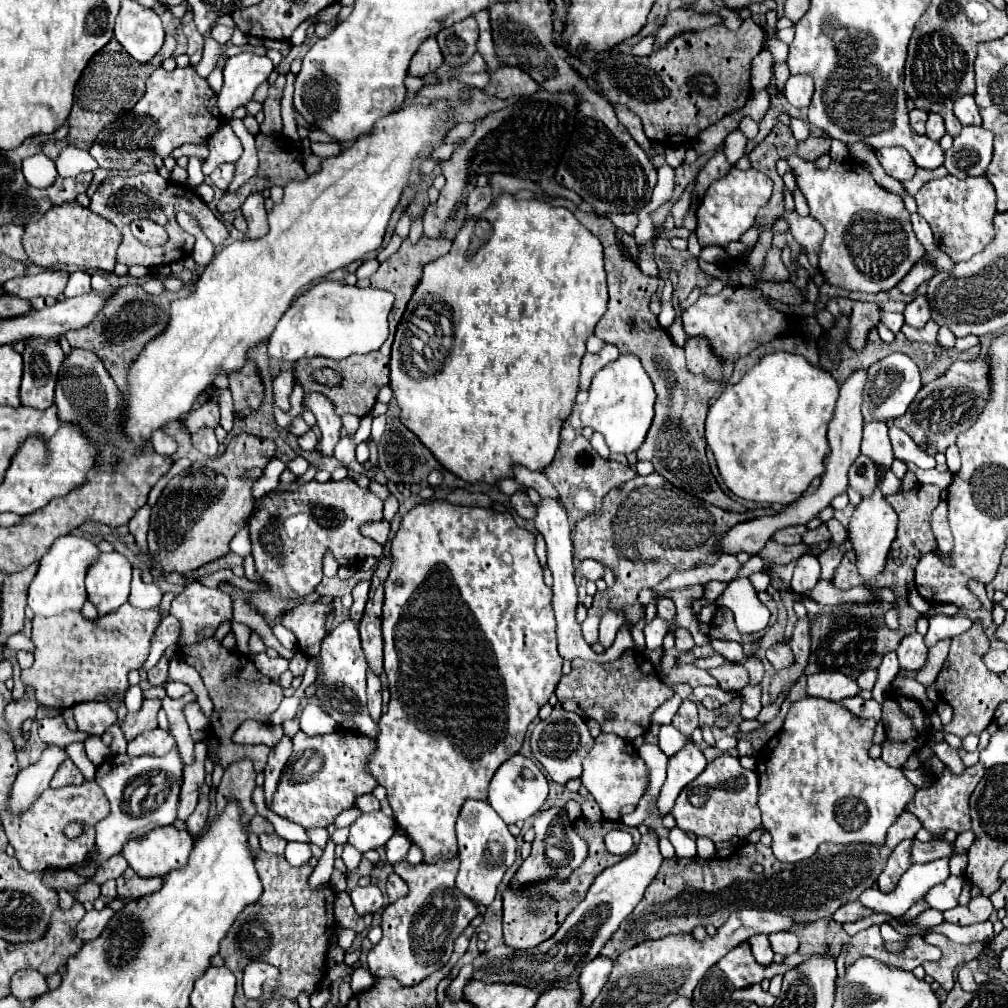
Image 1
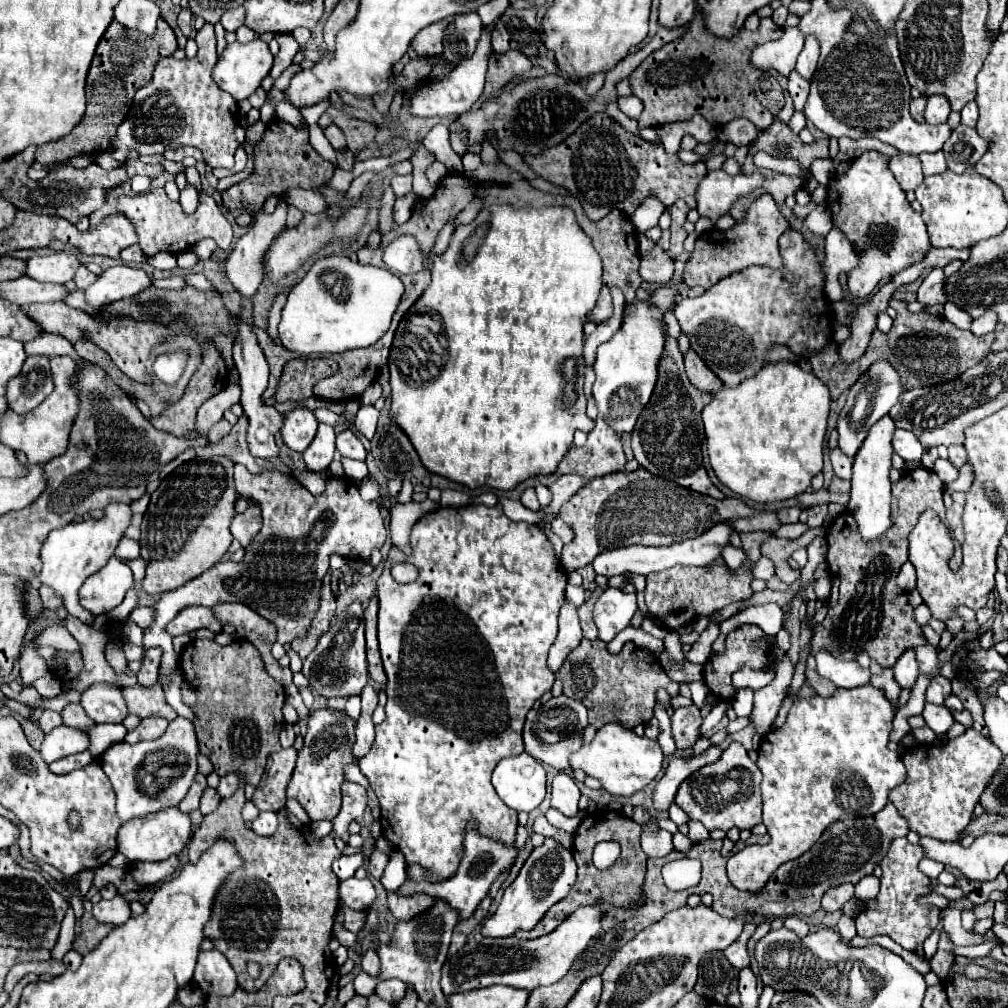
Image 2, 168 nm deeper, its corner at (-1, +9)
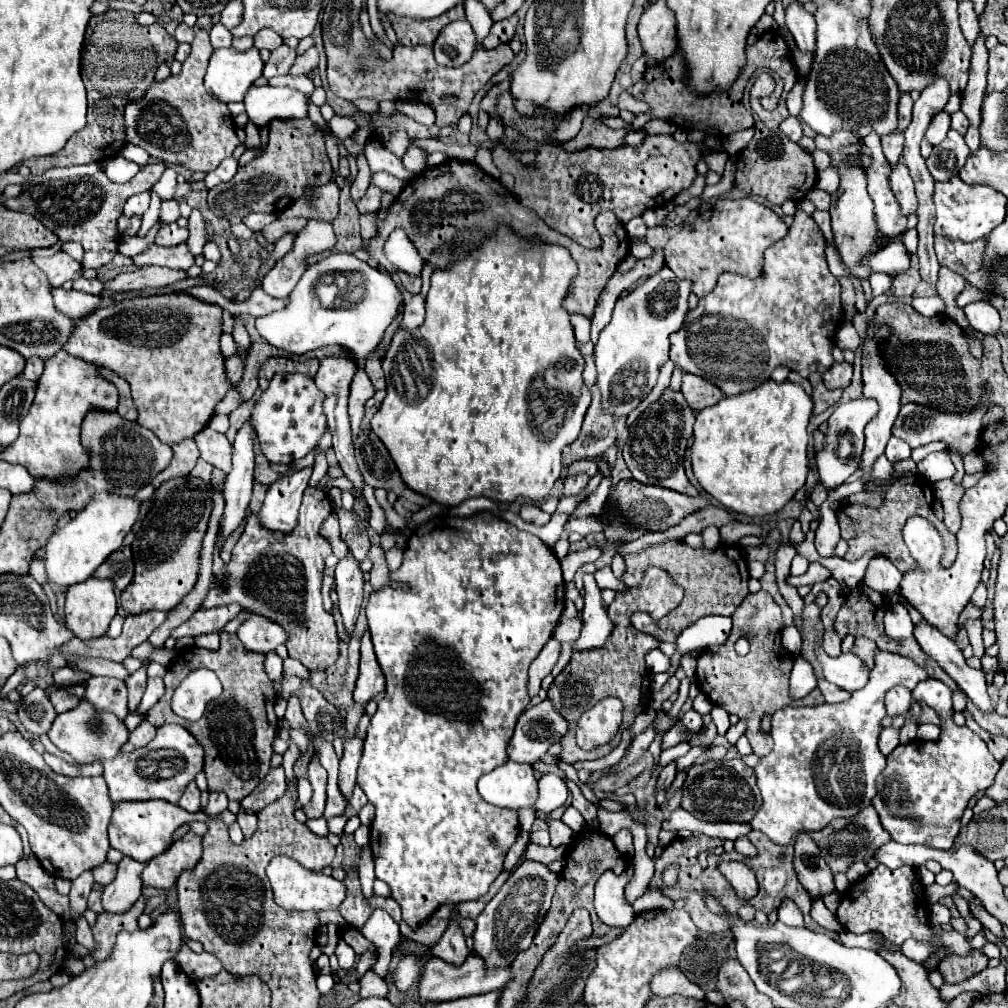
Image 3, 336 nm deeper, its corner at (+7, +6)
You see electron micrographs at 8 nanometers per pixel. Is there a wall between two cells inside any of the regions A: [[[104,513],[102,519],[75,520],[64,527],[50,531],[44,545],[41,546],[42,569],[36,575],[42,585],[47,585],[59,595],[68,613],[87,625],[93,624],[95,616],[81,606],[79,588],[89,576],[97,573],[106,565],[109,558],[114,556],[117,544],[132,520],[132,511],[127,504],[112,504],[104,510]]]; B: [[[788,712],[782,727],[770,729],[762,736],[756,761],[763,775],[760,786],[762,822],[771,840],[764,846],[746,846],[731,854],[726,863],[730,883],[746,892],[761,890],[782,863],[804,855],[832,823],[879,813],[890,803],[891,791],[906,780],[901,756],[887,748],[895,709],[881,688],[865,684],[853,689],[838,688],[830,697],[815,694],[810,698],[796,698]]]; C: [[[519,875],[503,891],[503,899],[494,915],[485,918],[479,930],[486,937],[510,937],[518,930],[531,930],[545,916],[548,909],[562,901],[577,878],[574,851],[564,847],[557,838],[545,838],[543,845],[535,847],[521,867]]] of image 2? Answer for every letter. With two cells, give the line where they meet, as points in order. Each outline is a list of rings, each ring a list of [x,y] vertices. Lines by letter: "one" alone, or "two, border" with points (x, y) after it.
A: one
B: one
C: one

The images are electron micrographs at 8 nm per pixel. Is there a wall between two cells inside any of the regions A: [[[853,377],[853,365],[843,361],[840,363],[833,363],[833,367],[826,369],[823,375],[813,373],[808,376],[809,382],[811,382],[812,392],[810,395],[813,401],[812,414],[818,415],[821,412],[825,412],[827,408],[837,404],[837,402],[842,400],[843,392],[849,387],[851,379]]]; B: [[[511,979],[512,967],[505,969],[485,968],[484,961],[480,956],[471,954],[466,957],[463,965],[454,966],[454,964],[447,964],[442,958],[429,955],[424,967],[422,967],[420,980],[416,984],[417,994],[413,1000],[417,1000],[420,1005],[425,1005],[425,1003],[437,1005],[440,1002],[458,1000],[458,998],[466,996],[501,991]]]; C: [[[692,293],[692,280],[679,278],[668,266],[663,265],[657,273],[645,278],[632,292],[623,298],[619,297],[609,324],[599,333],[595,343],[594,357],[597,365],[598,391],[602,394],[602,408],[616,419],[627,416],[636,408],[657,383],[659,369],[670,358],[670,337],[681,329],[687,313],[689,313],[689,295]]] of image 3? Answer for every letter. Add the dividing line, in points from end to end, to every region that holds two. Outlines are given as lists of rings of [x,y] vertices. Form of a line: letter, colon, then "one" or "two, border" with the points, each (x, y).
A: two, border (822, 375), (822, 382), (829, 389), (839, 388), (842, 392)
B: one
C: one

